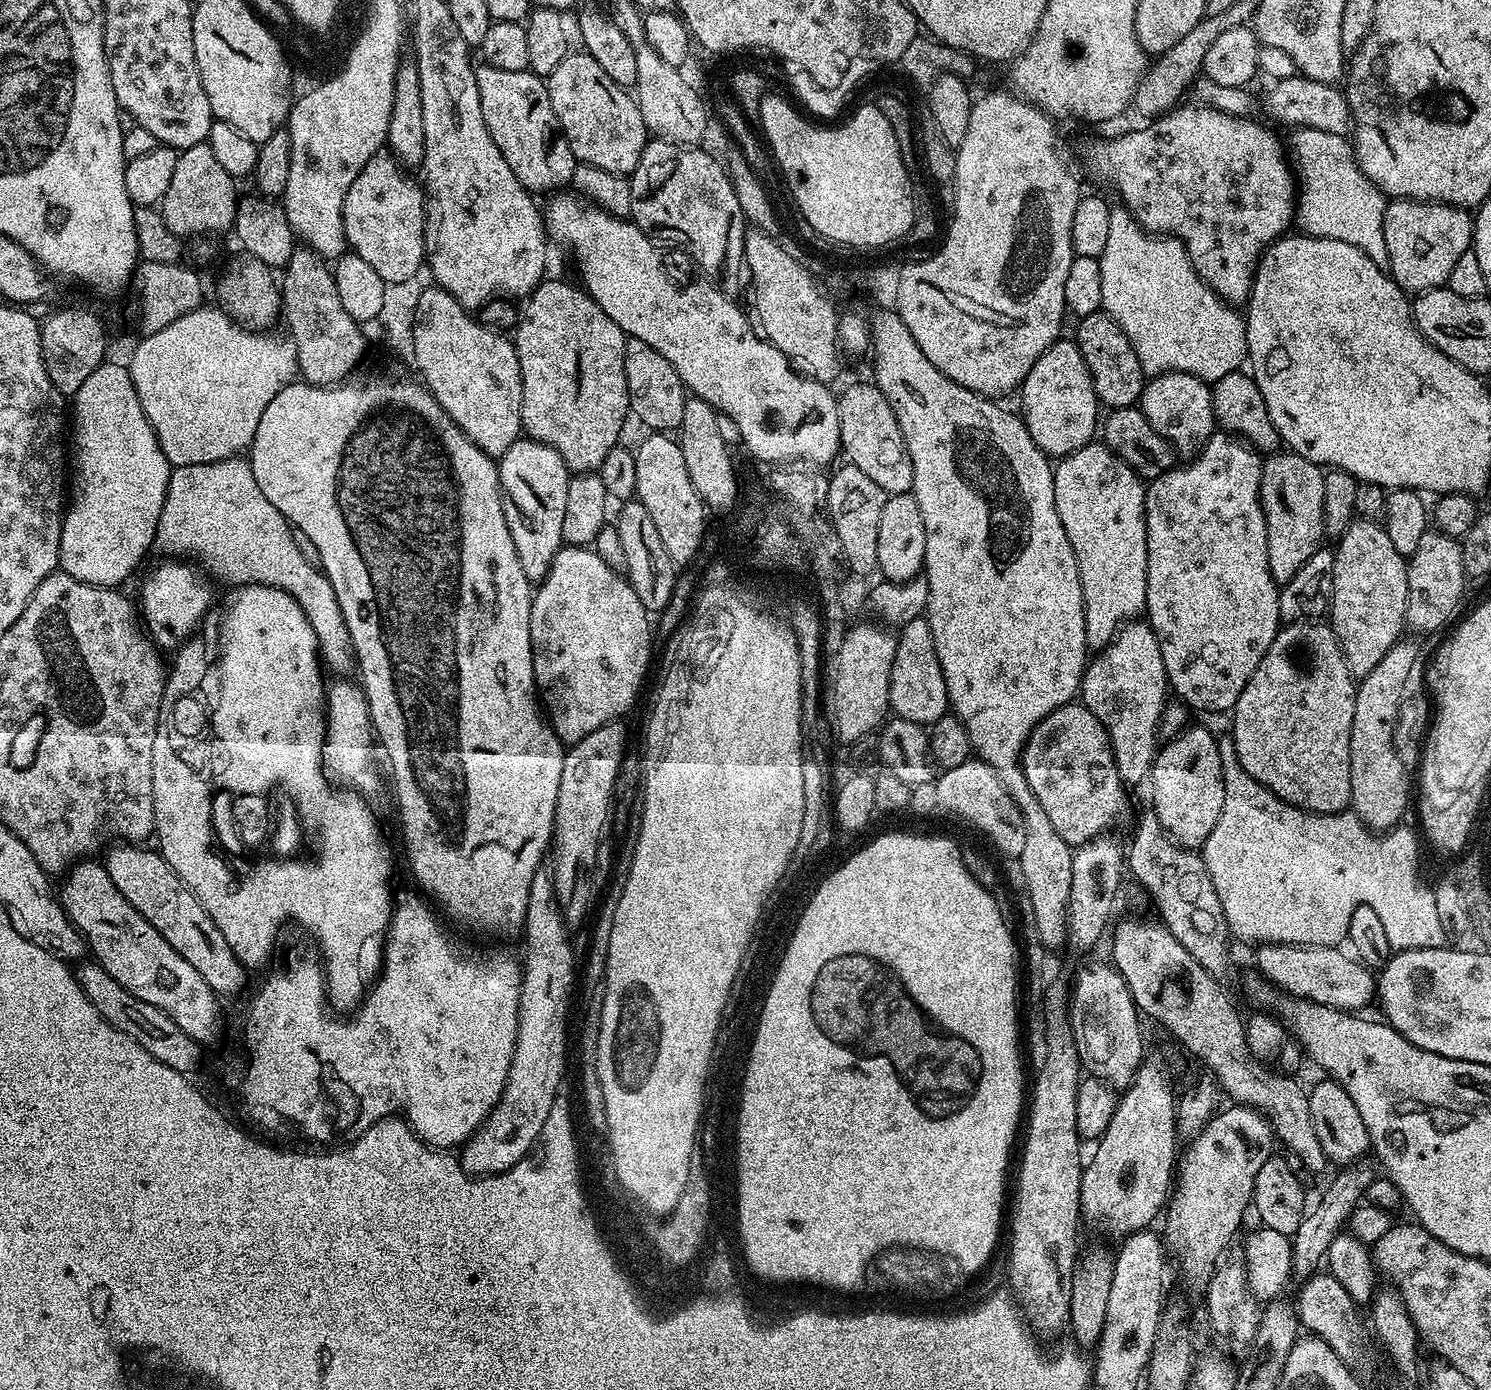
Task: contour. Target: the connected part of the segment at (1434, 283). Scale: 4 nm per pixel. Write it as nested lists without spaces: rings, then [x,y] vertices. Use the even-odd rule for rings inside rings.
[[[1389,199],[1384,209],[1386,250],[1390,253],[1387,271],[1408,294],[1445,287],[1459,256],[1471,249],[1473,227],[1474,216],[1467,208],[1431,200]]]

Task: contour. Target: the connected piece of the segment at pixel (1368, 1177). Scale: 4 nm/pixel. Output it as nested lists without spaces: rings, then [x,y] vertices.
[[[1357,1162],[1341,1167],[1340,1172],[1328,1184],[1328,1189],[1320,1196],[1320,1201],[1316,1205],[1311,1205],[1310,1210],[1305,1211],[1302,1222],[1298,1226],[1296,1233],[1290,1237],[1292,1246],[1292,1270],[1291,1275],[1304,1276],[1308,1278],[1321,1267],[1322,1261],[1327,1257],[1330,1250],[1330,1242],[1345,1225],[1347,1225],[1350,1214],[1355,1210],[1357,1204],[1361,1203],[1366,1189],[1371,1186],[1372,1181],[1377,1179],[1378,1168],[1375,1163]]]

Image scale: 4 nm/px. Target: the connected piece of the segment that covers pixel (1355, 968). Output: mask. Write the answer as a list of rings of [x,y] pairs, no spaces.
[[[1264,944],[1256,949],[1254,958],[1259,975],[1263,976],[1270,984],[1280,989],[1283,993],[1295,999],[1313,1001],[1316,1004],[1328,1005],[1334,1009],[1360,1012],[1366,1004],[1375,1001],[1376,979],[1375,975],[1359,960],[1349,953],[1342,953],[1339,947],[1306,947],[1293,944]]]

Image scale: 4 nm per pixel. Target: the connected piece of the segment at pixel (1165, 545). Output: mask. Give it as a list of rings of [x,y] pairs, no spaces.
[[[1223,430],[1213,432],[1206,446],[1196,456],[1187,461],[1185,468],[1173,466],[1166,474],[1154,478],[1147,485],[1144,493],[1144,521],[1146,522],[1146,550],[1148,551],[1148,569],[1146,570],[1146,602],[1144,612],[1146,622],[1154,630],[1158,638],[1158,646],[1162,650],[1162,662],[1166,666],[1168,682],[1173,693],[1189,696],[1192,704],[1200,712],[1224,712],[1235,709],[1238,694],[1250,682],[1254,670],[1258,670],[1258,662],[1270,650],[1277,632],[1282,627],[1282,621],[1295,622],[1311,610],[1315,604],[1327,605],[1332,598],[1332,575],[1334,574],[1335,551],[1331,547],[1321,546],[1320,549],[1302,565],[1302,570],[1294,574],[1289,584],[1279,588],[1275,578],[1270,574],[1270,562],[1266,558],[1266,518],[1260,505],[1260,483],[1264,460],[1261,453],[1249,446],[1243,439],[1237,438]]]

